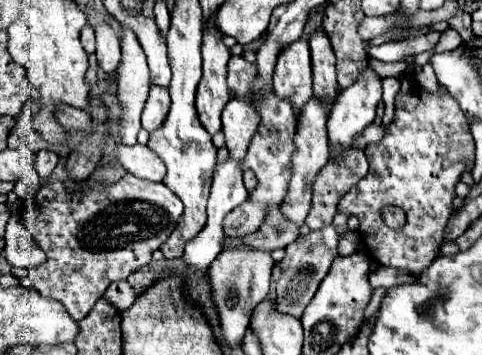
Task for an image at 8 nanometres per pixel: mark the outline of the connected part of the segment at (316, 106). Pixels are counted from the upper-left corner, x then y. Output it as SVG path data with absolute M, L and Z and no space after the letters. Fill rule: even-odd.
M312 98L308 102L308 106L304 106L300 122L298 122L298 130L296 130L296 154L292 154L292 178L288 182L288 194L284 196L284 202L280 206L284 218L288 218L288 222L302 226L304 218L308 216L310 210L310 200L312 200L312 182L318 174L318 170L324 166L324 162L328 162L330 154L328 154L328 132L326 132L326 120L328 120L328 112L332 106L322 104L320 100Z

